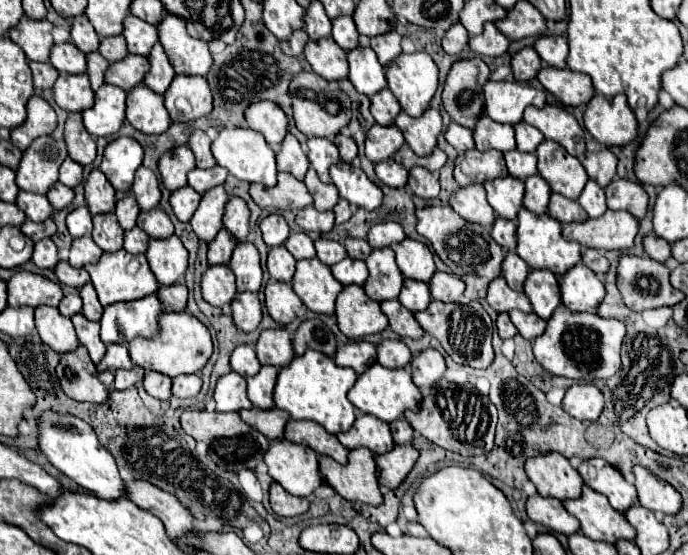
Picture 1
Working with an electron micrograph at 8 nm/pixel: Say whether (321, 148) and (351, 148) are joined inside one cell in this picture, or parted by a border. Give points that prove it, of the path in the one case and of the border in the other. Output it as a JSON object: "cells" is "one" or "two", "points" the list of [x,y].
{"cells":"two","points":[[332,140],[332,142],[337,146],[337,149],[339,150],[339,155],[341,156],[342,160]]}

